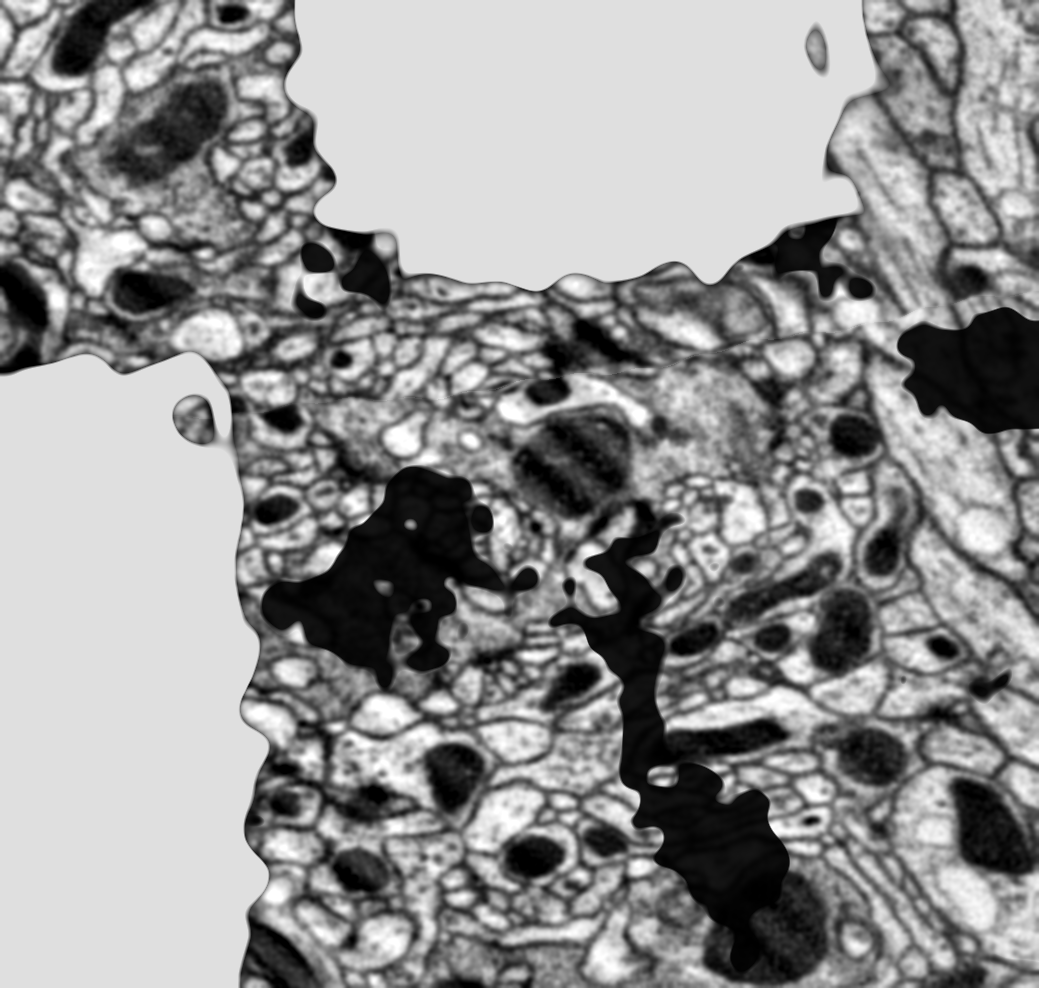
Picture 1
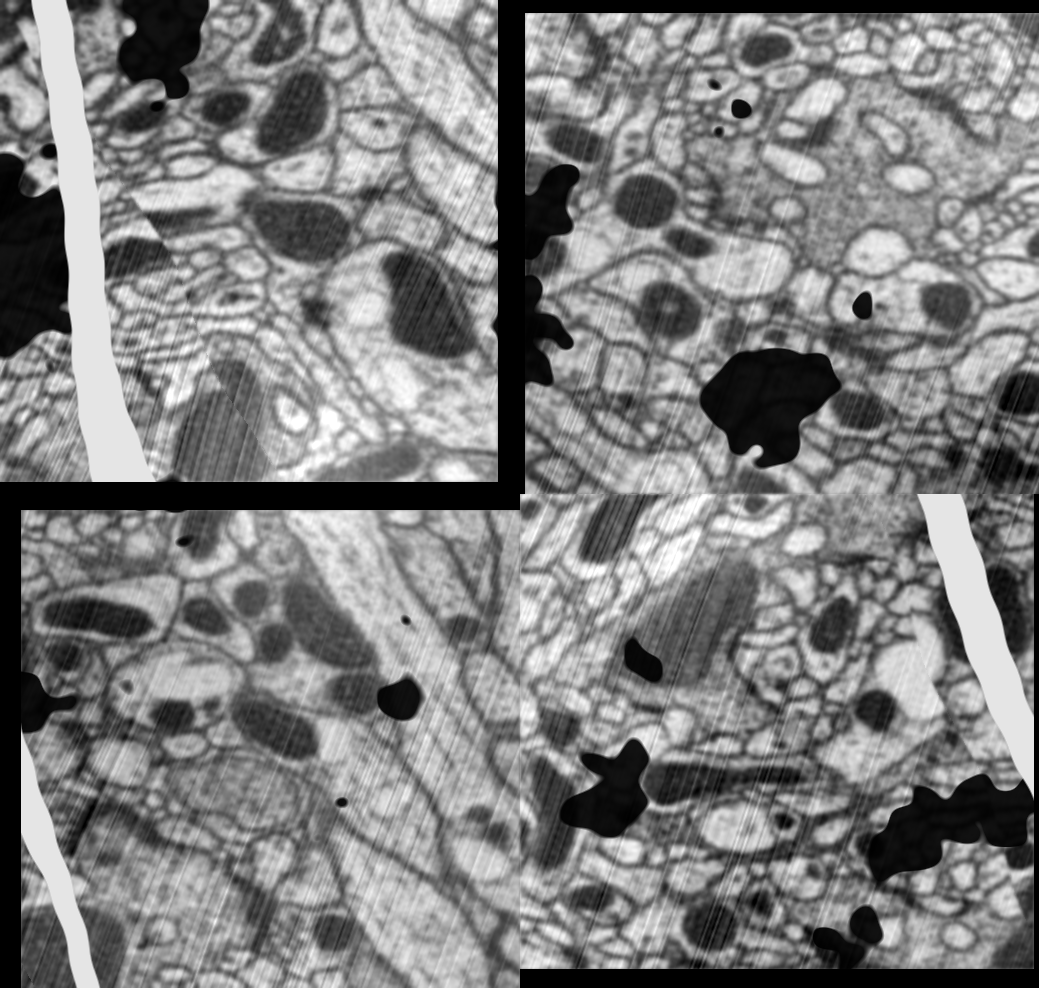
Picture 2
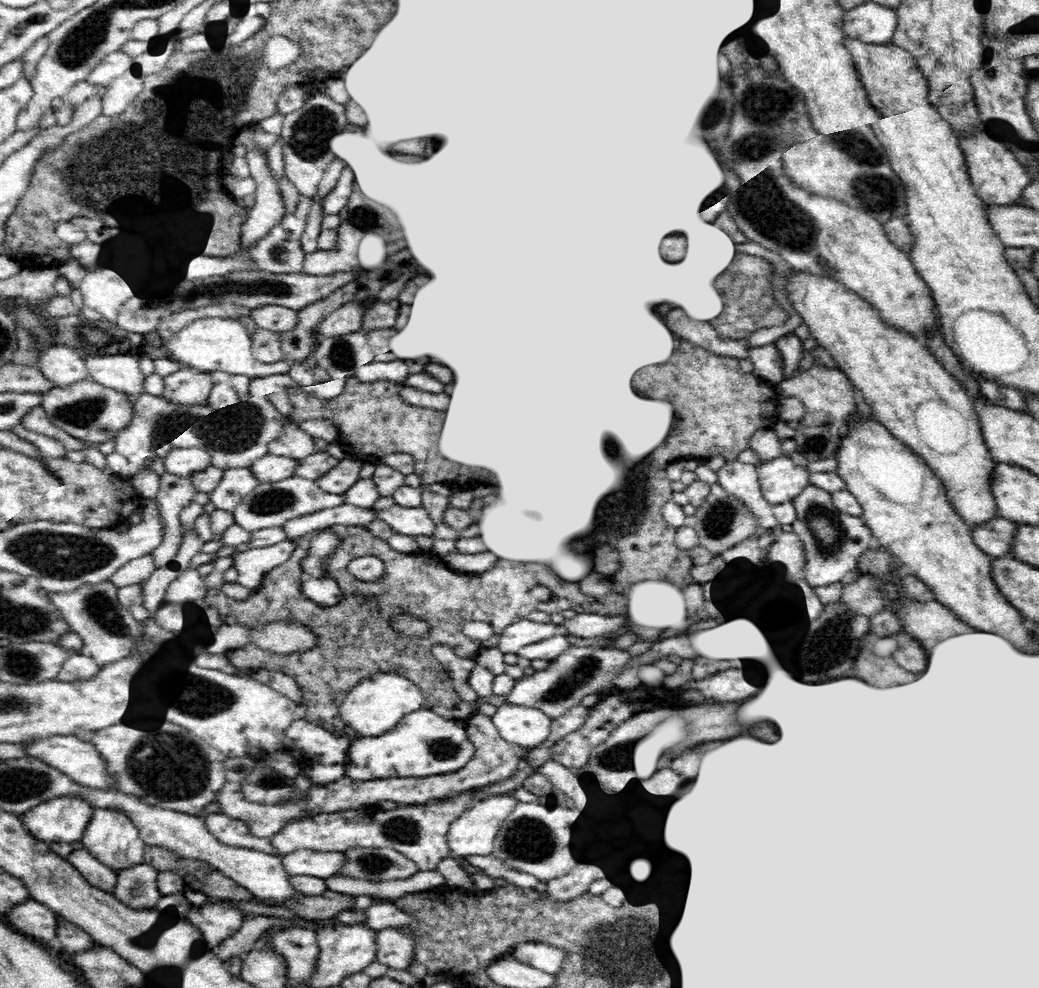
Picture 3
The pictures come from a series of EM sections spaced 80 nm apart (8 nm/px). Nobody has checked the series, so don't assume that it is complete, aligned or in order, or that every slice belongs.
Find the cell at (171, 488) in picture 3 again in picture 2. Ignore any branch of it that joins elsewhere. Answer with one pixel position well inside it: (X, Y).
(641, 48)

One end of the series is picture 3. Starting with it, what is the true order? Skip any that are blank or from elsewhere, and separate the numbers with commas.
3, 2, 1

